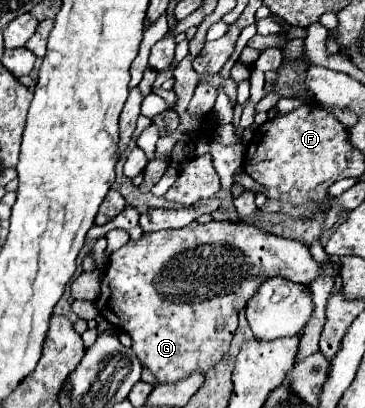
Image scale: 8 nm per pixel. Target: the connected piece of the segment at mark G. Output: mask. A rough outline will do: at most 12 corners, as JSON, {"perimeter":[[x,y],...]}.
{"perimeter":[[195,220],[115,250],[95,306],[159,384],[223,360],[297,240]]}

